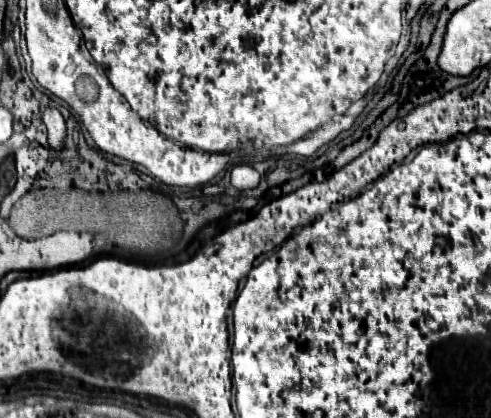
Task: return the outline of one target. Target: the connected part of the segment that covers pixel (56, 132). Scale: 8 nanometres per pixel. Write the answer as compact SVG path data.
M46 108L42 112L42 120L48 128L48 142L50 142L50 148L56 152L56 150L62 150L64 146L64 136L66 136L66 124L64 124L64 118L62 114L56 110L56 108Z

